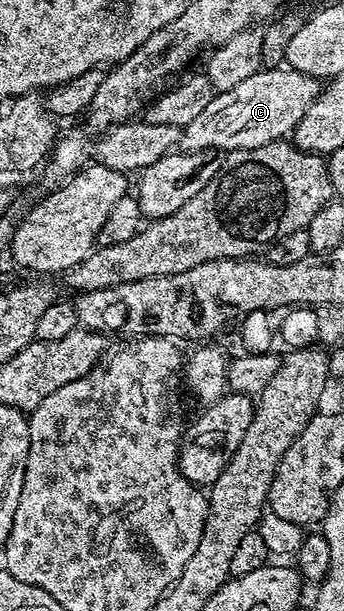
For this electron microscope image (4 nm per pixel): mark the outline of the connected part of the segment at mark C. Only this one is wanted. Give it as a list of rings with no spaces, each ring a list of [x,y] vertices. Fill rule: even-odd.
[[[260,69],[253,77],[241,81],[241,85],[233,85],[233,89],[220,91],[213,101],[209,101],[200,115],[189,125],[182,128],[178,146],[185,151],[217,151],[226,153],[241,149],[257,149],[257,145],[269,145],[282,140],[294,132],[295,127],[305,117],[305,113],[321,93],[320,80],[302,75],[290,69]]]

